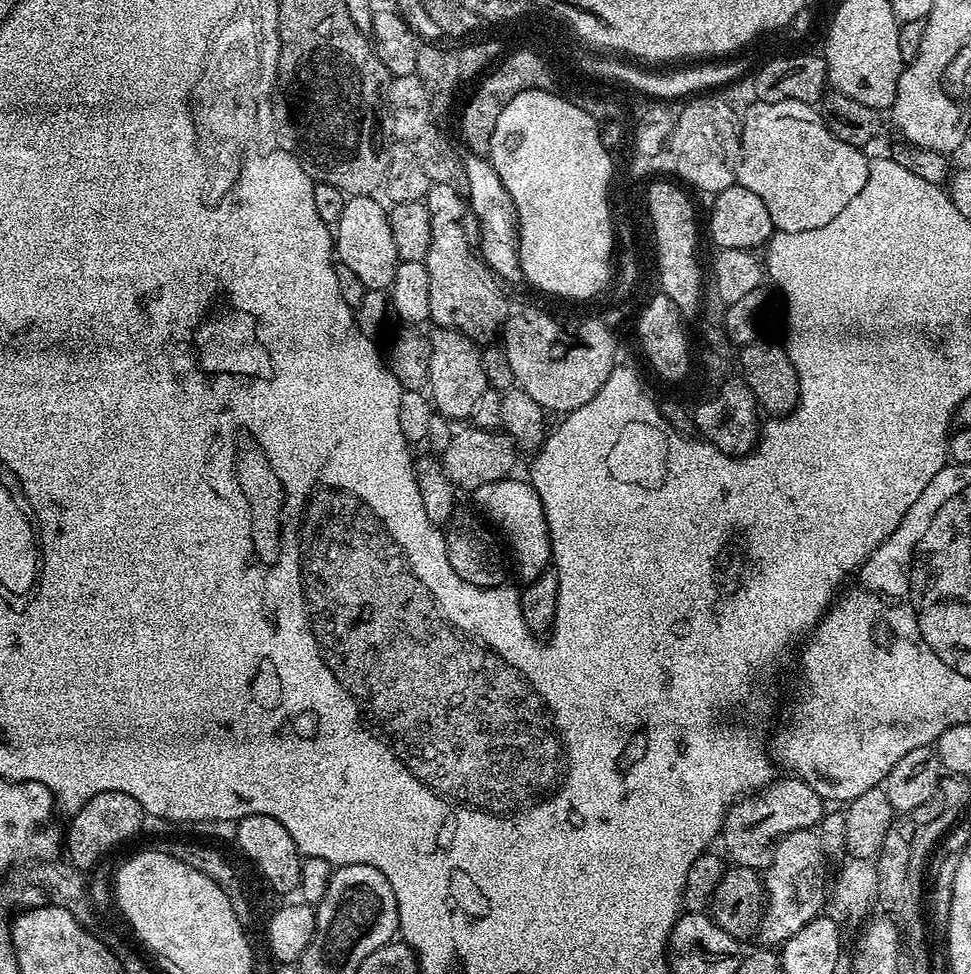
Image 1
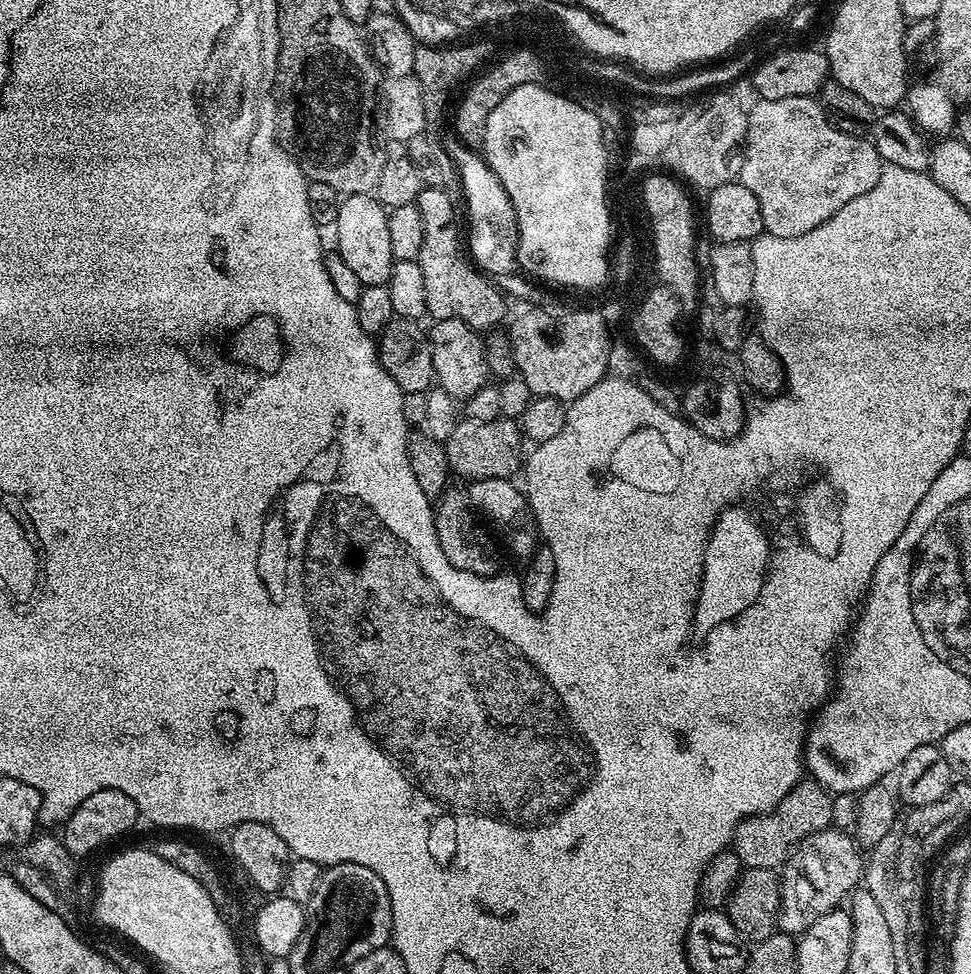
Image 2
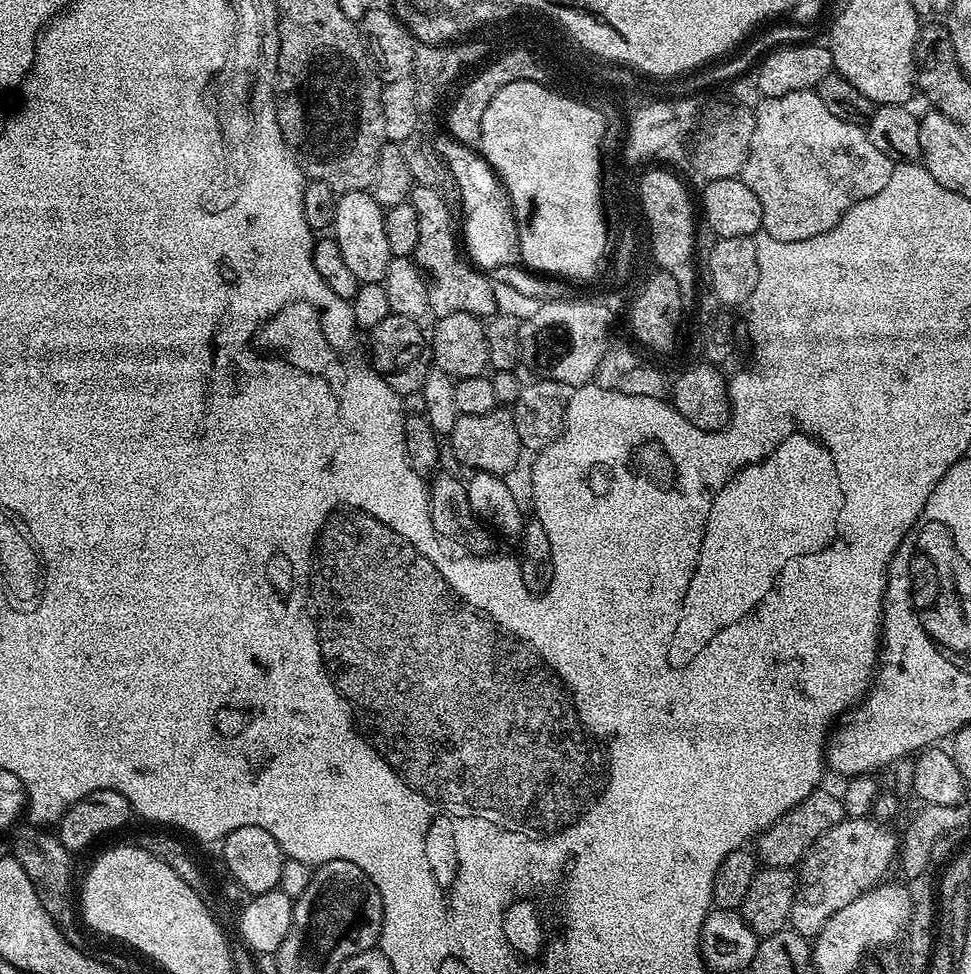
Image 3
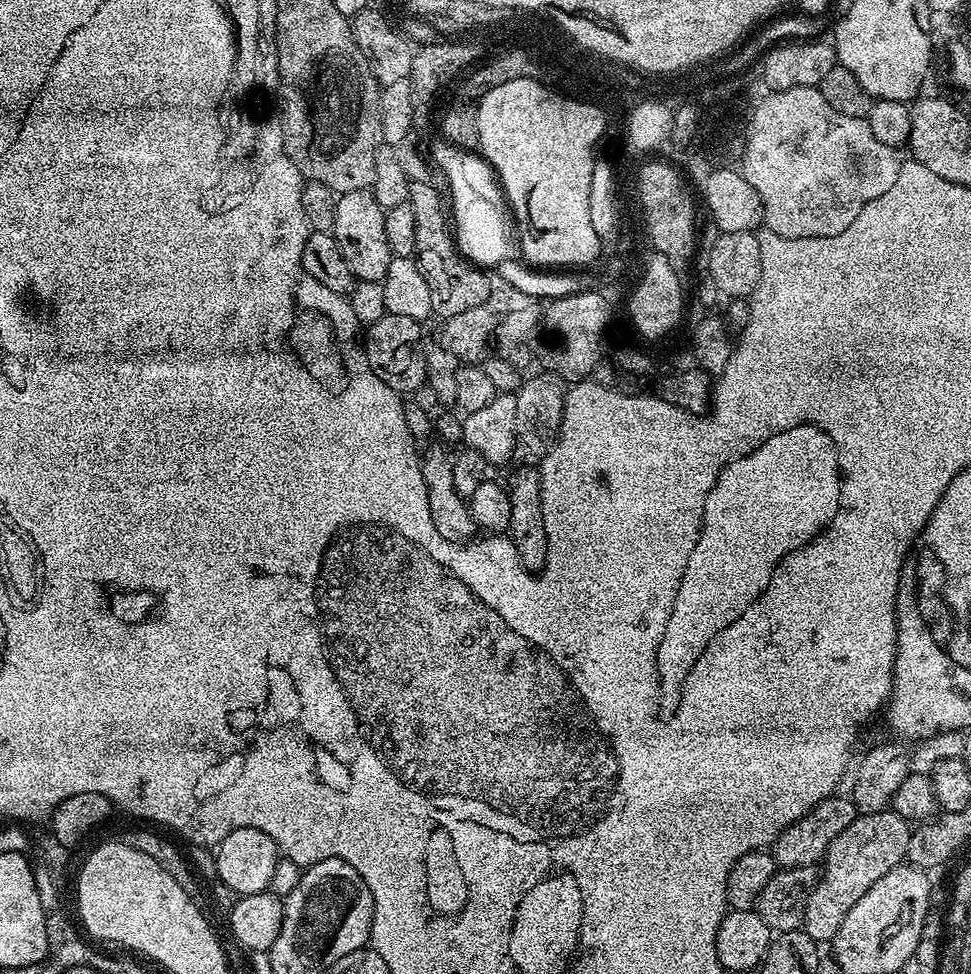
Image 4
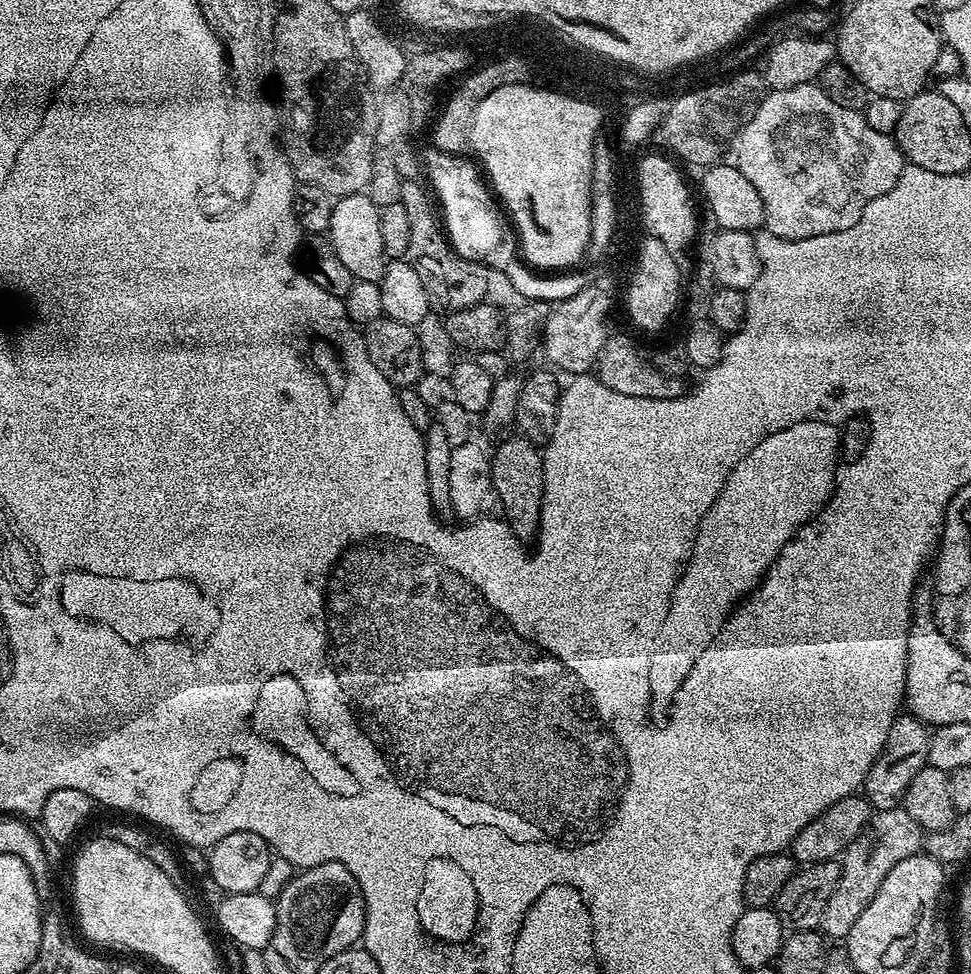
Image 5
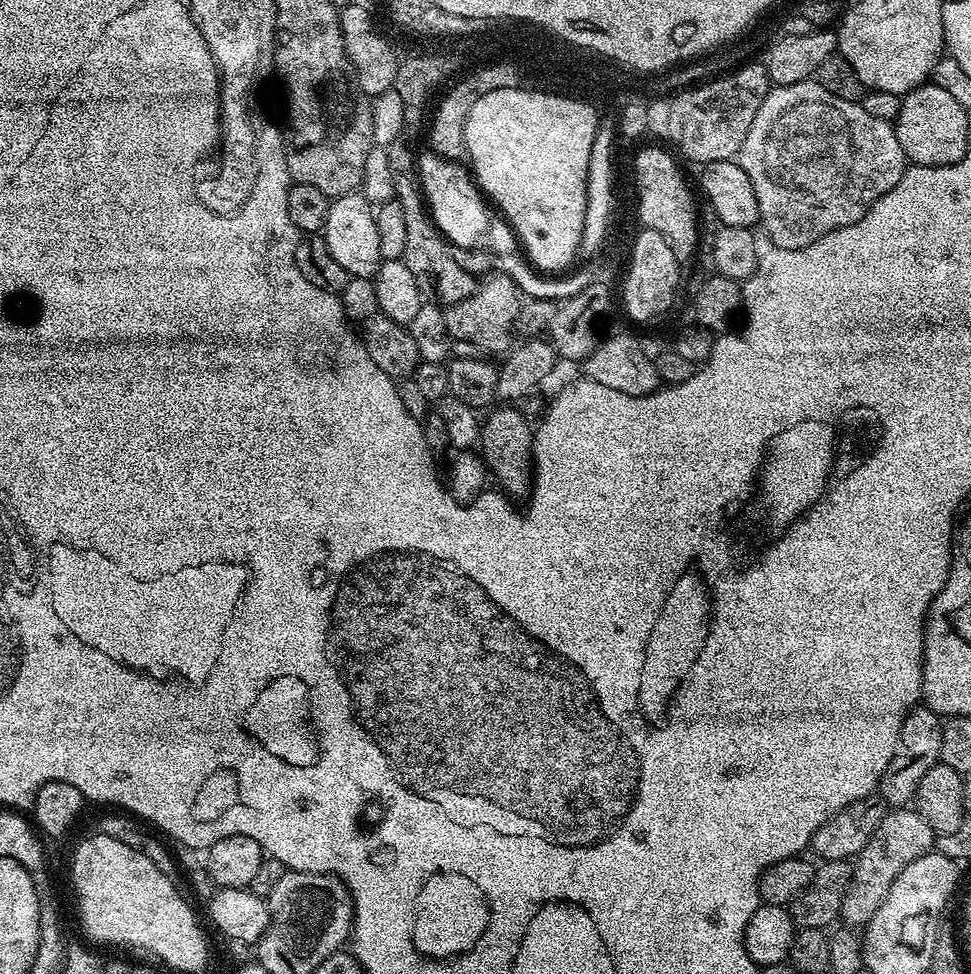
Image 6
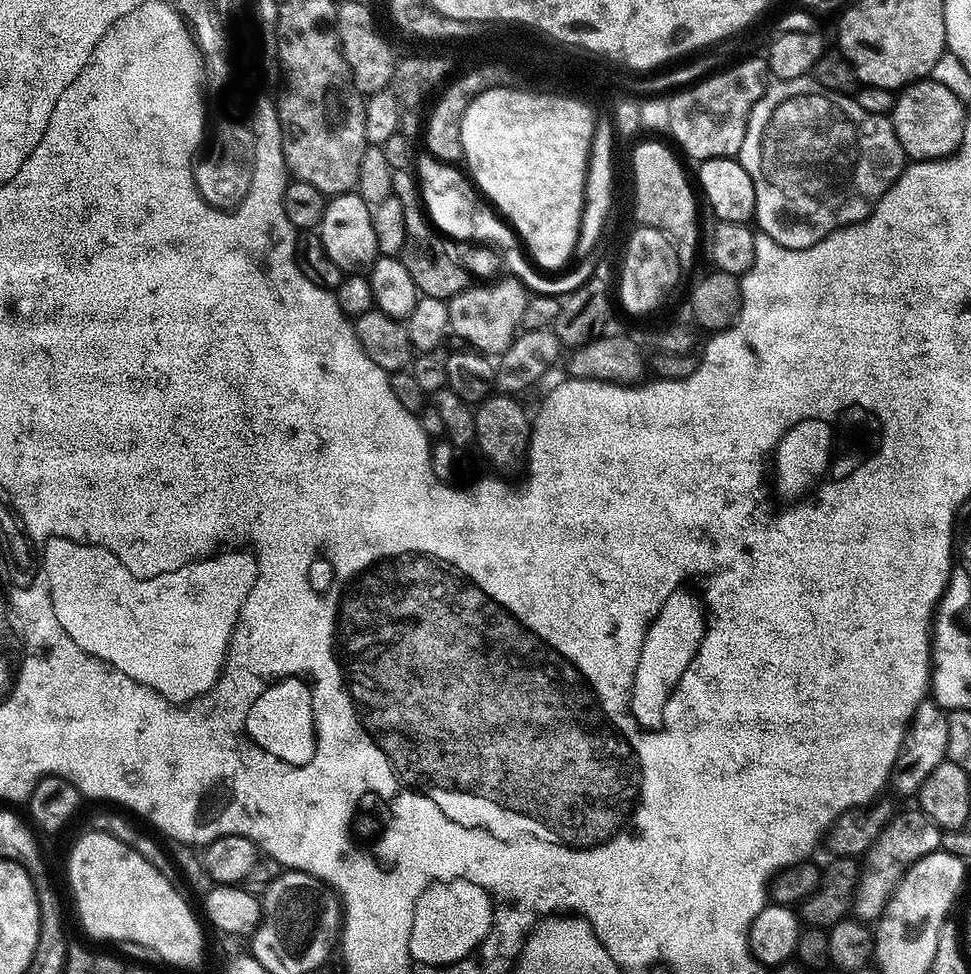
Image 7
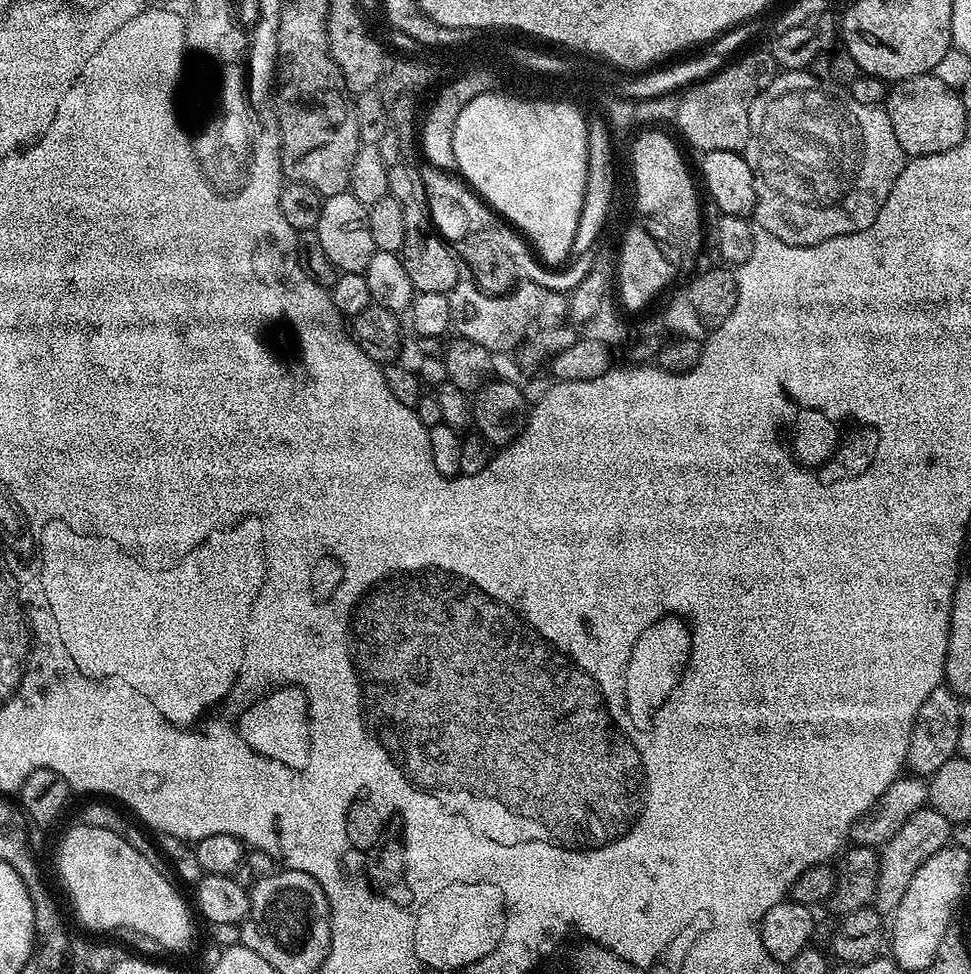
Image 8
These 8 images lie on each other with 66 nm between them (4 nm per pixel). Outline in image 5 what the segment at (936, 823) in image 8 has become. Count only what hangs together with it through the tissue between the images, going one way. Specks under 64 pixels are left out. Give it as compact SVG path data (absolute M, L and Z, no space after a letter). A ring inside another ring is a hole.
M903 806L877 811L864 832L858 834L858 838L854 838L854 842L850 842L850 846L842 854L840 881L824 911L823 935L828 938L847 937L850 926L858 922L858 914L862 914L862 910L870 906L874 894L878 894L878 886L882 886L886 874L890 874L890 870L894 870L894 866L902 862L902 858L917 855L925 840L925 833L918 822Z

